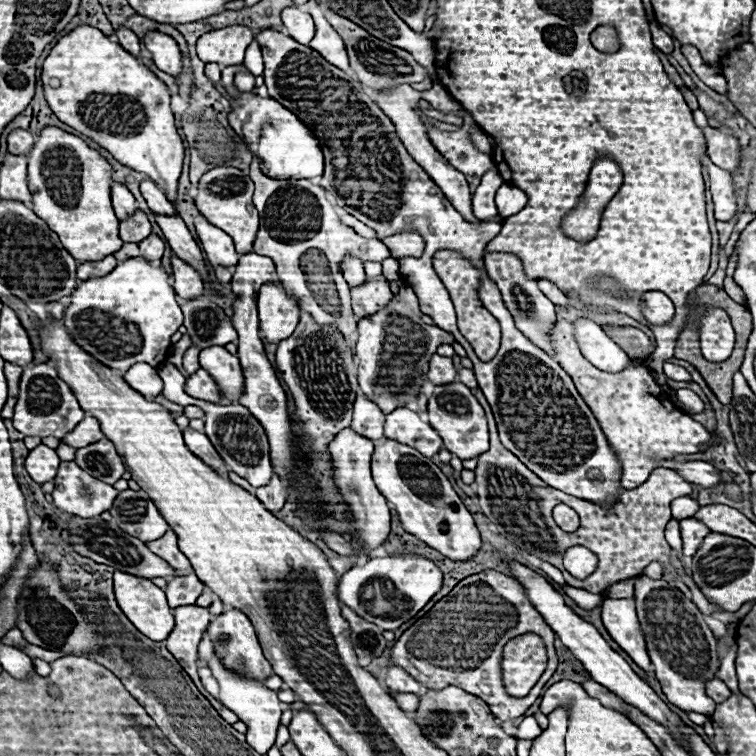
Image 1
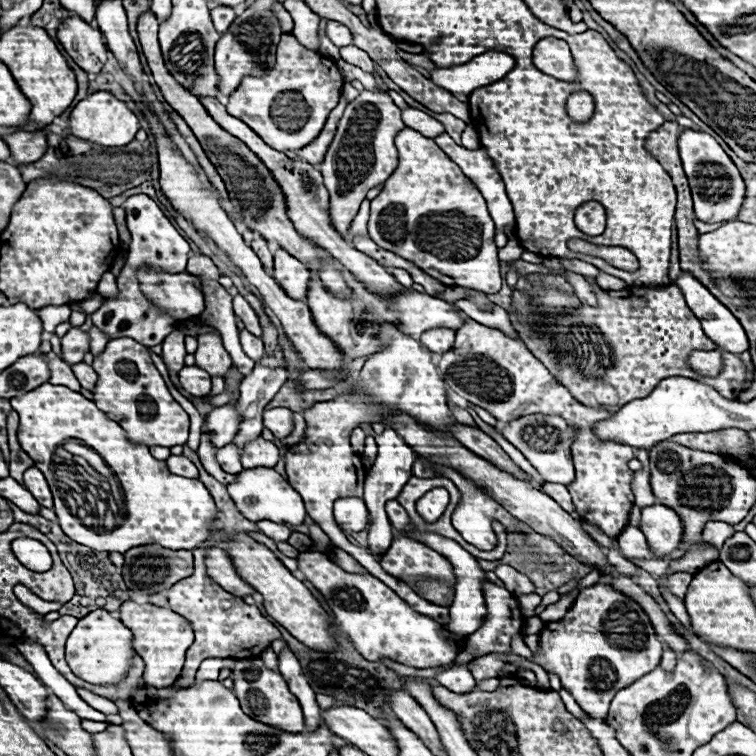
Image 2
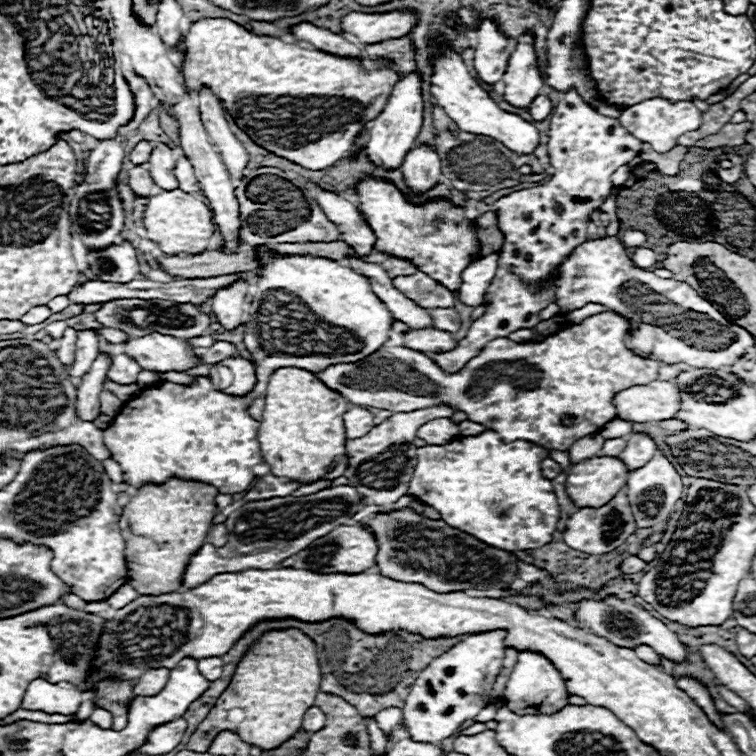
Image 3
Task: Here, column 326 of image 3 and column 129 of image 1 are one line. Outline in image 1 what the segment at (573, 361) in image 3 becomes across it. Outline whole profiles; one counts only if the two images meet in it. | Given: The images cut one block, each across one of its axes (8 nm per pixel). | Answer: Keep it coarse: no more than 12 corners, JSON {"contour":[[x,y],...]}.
{"contour":[[134,364],[122,378],[144,398],[162,394],[158,370]]}

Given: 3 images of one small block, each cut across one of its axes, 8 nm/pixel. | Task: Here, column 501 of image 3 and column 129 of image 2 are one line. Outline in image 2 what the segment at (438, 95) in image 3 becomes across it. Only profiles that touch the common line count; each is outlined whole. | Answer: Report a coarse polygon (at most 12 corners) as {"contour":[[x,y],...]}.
{"contour":[[94,92],[70,114],[74,136],[118,148],[140,130],[110,92]]}

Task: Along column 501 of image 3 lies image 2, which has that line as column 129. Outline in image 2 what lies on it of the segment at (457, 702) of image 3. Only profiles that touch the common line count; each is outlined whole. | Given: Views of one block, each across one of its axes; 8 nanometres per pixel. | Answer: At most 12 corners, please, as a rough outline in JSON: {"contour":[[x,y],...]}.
{"contour":[[102,608],[80,618],[66,662],[98,686],[118,684],[132,632]]}

